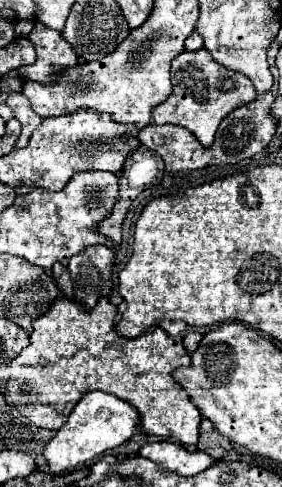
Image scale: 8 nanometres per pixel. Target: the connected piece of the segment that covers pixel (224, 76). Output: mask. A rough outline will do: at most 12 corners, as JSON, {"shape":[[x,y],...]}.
{"shape":[[206,50],[172,62],[170,98],[154,124],[214,142],[218,124],[250,104],[246,76]]}

